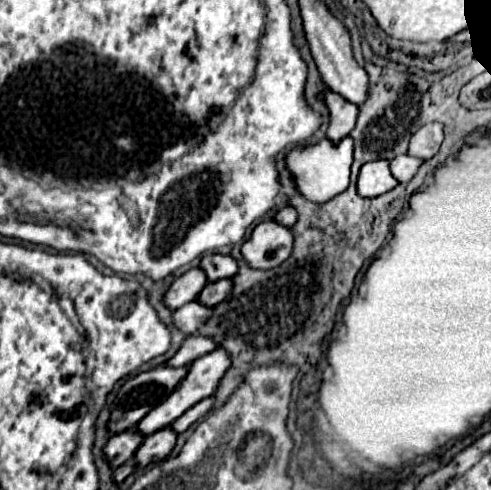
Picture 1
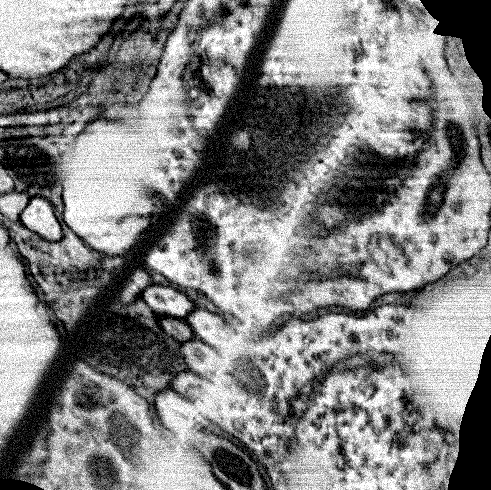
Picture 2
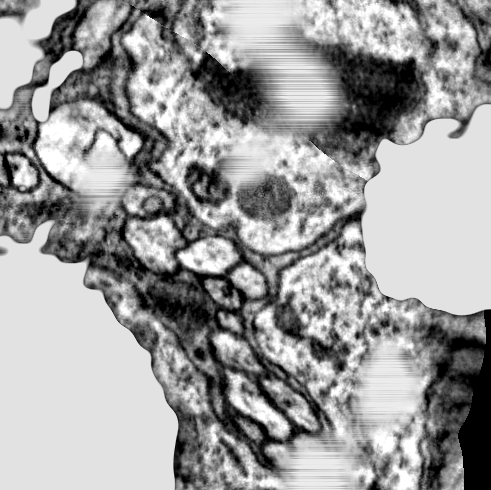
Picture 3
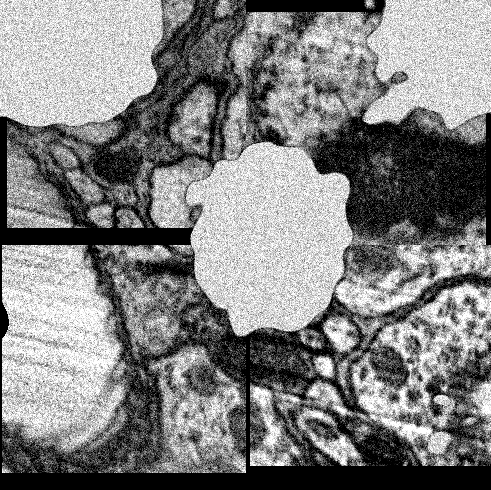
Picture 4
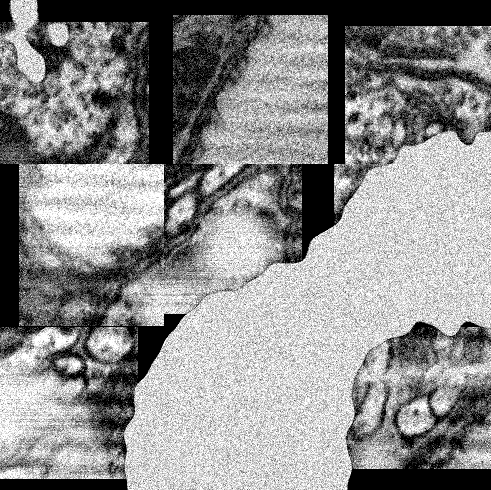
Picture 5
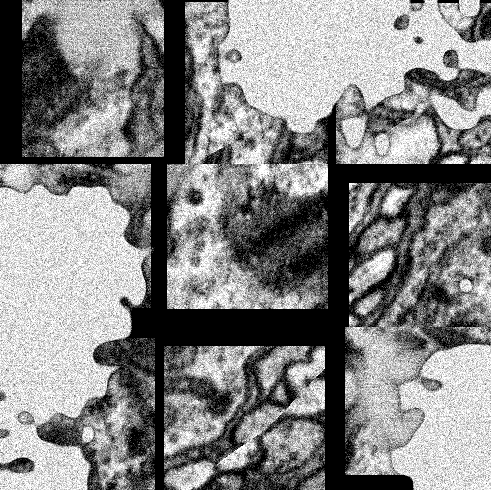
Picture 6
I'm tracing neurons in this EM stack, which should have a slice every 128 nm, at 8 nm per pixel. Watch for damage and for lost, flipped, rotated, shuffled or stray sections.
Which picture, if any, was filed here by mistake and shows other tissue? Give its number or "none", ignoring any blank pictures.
none

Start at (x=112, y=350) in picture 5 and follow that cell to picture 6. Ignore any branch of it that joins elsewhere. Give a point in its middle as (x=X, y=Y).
(x=290, y=444)

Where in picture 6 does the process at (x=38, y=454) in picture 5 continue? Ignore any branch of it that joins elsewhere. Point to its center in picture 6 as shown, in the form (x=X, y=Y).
(x=384, y=233)

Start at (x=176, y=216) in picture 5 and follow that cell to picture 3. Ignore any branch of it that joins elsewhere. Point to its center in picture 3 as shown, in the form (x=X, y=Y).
(x=278, y=455)

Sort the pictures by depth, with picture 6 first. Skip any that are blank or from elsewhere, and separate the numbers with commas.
6, 3, 4, 2, 1, 5

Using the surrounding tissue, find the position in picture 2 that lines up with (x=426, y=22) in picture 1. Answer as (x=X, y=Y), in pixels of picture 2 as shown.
(x=4, y=54)

